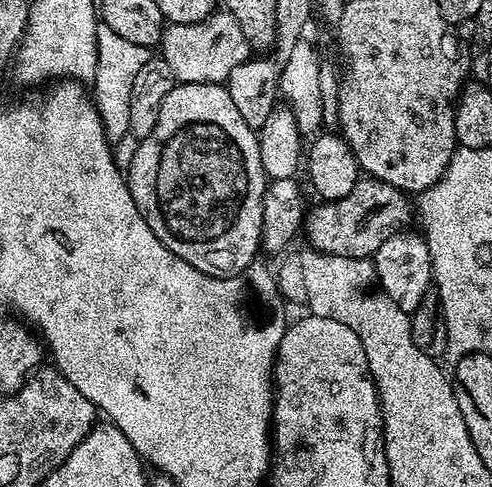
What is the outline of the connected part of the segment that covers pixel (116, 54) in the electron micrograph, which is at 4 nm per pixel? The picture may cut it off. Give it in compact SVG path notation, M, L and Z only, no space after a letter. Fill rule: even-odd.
M106 25L97 26L97 67L96 75L91 83L91 96L97 107L97 114L103 123L105 137L110 144L115 144L123 135L129 133L131 121L131 92L140 68L152 60L150 48L130 43L120 38ZM93 88L93 89L92 89Z

